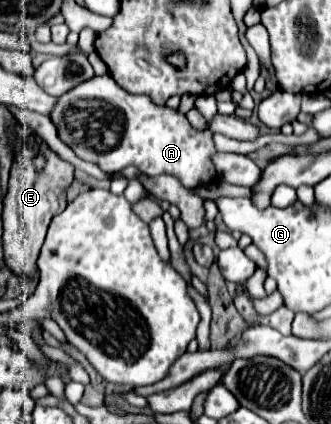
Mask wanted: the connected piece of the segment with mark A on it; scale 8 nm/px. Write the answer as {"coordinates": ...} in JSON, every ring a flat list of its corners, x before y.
{"coordinates":[[109,74,95,76,69,94,63,94,55,106,55,114,51,114,51,120,55,122,59,130,59,138,83,160,95,162,105,172,119,172,127,166,137,166,141,172,149,176,159,174,175,174,187,188,197,188,211,184,219,178,217,168,213,164,213,156,217,154,217,148,213,144,213,132,211,130,197,130,189,124,185,114,181,114,175,108,157,106,149,96,137,96,125,92,121,86,115,84,115,80]]}

